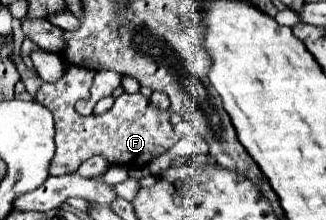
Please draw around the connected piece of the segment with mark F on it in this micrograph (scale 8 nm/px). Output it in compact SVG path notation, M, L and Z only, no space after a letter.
M60 81L44 83L36 93L36 101L50 109L56 123L56 153L50 163L50 175L74 173L82 161L96 155L104 157L110 165L130 165L128 169L144 167L176 143L170 113L156 109L142 93L122 93L108 113L88 117L74 111L74 97L70 97L68 89L60 89Z

